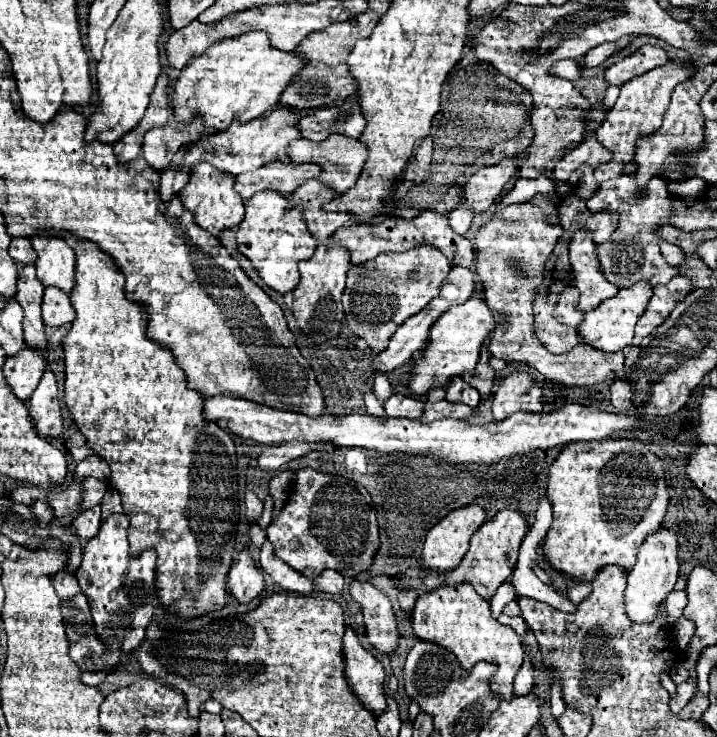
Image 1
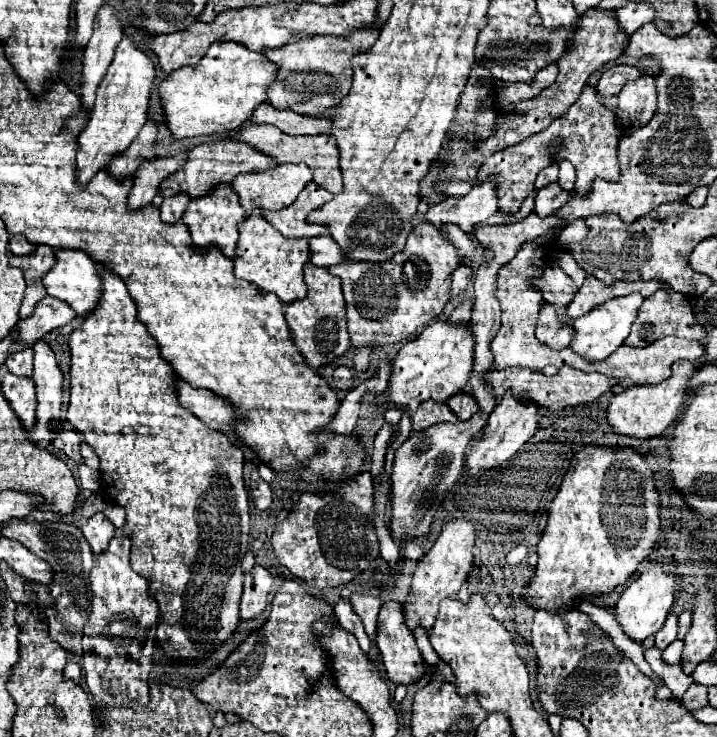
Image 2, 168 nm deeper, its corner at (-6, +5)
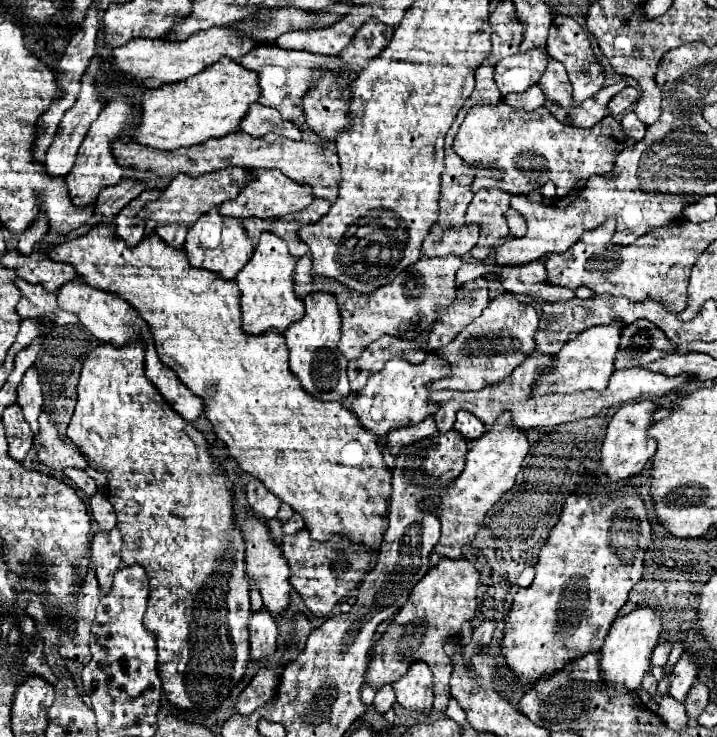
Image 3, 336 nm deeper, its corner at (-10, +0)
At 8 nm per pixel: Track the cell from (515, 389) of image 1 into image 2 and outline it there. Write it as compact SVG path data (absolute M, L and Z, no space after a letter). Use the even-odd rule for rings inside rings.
M506 391L506 395L500 399L500 403L490 413L488 427L484 427L482 441L476 441L474 447L466 455L468 479L480 479L484 471L494 471L494 469L504 467L504 463L534 435L536 419L538 419L536 411L538 411L536 405L512 399L512 393Z

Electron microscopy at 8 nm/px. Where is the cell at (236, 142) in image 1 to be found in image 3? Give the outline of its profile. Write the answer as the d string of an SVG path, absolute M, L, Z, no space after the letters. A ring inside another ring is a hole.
M224 168L216 172L208 172L196 178L190 178L186 174L176 176L164 190L164 194L148 202L144 210L140 212L140 218L154 218L158 224L174 224L174 222L184 222L186 226L192 226L204 212L210 212L214 206L232 200L238 196L238 192L248 184L250 172L244 168Z

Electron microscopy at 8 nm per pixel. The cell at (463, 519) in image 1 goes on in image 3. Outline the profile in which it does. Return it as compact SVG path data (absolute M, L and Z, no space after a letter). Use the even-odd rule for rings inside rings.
M440 558L438 566L430 568L426 576L412 588L408 602L400 608L398 616L390 622L378 644L374 646L374 658L366 672L366 682L376 690L384 684L396 682L414 660L424 660L430 666L448 668L448 672L434 672L434 710L442 712L446 704L450 664L444 656L444 640L448 636L460 634L466 620L476 616L476 592L480 586L480 572L468 558Z

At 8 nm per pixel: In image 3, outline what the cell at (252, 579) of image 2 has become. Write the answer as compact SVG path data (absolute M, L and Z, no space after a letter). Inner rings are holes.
M266 608L252 612L248 628L250 628L250 656L256 660L272 658L278 638L276 620L272 618L272 614Z

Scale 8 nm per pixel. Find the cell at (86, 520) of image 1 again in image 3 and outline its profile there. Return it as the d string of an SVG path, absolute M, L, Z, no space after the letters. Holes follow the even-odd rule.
M112 528L110 532L96 532L90 542L92 548L92 566L96 570L96 578L104 592L108 592L108 586L112 586L112 576L116 568L122 566L122 536L118 528Z

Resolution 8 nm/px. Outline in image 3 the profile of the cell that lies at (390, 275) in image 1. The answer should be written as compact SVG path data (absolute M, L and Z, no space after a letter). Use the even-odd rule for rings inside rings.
M448 254L442 258L422 256L416 264L402 270L390 284L376 288L370 294L360 294L356 290L346 288L338 280L326 276L314 276L310 270L310 258L302 256L300 264L296 264L296 294L302 298L308 292L330 292L336 296L340 314L342 314L342 340L340 352L348 356L348 360L360 358L364 348L378 340L382 334L398 336L402 340L416 340L422 332L430 330L436 322L438 310L448 308L456 300L456 272L462 266L462 258Z

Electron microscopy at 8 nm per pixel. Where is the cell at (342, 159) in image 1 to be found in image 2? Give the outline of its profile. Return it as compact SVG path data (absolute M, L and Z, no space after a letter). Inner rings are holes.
M246 123L236 135L236 141L248 143L256 151L262 151L264 155L270 155L276 163L306 163L314 171L314 183L324 187L330 193L342 193L342 171L338 165L338 149L332 135L310 135L310 137L288 137L286 133L278 131L278 127L272 125L254 125Z

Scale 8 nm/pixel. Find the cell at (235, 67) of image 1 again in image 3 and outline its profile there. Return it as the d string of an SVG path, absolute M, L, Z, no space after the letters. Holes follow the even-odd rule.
M222 56L222 60L208 66L204 72L190 76L188 80L146 90L142 98L142 124L134 130L132 138L158 150L176 150L180 146L202 144L210 138L238 132L242 118L248 108L258 102L258 98L258 74L234 60L228 60L228 56Z

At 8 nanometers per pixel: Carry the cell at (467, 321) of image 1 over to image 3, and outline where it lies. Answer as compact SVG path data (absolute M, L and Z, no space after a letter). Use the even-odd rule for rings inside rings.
M432 350L426 352L424 362L420 364L412 364L396 356L380 372L376 372L376 376L368 378L368 384L358 392L358 398L352 402L352 410L360 418L360 424L378 436L388 434L392 428L418 424L420 420L424 420L424 416L434 414L440 408L440 404L428 398L430 396L428 384L446 378L450 374L452 366Z

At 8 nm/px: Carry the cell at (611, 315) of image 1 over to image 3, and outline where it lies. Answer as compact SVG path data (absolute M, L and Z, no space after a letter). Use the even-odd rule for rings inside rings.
M612 320L610 324L602 326L592 326L576 338L568 340L564 348L556 354L556 364L554 372L544 374L538 378L534 392L536 394L550 394L550 392L578 392L578 390L604 390L608 384L608 376L614 372L614 354L620 346L622 330L624 330L622 320Z

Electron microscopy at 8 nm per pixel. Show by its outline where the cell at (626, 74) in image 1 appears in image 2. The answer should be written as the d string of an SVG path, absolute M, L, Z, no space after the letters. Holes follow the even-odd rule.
M616 65L616 67L610 67L602 73L598 85L596 85L596 91L598 95L610 99L614 95L618 95L618 91L628 83L628 81L634 81L642 77L642 71L636 69L636 67L626 67L626 65Z

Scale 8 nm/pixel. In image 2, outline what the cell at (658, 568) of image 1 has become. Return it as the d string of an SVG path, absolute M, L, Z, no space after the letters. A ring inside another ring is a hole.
M650 563L650 567L620 595L620 601L616 603L616 621L628 639L642 643L664 625L674 603L674 585L674 575L668 575L662 563Z

